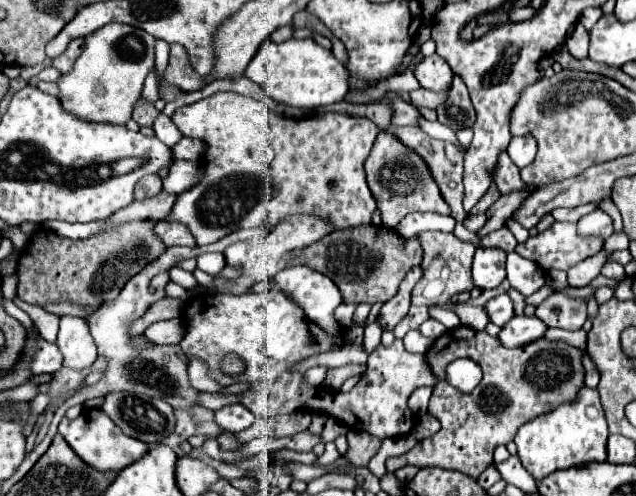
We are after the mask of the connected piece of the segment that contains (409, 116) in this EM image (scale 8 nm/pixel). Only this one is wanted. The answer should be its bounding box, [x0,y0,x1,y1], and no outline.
[387,93,421,128]

